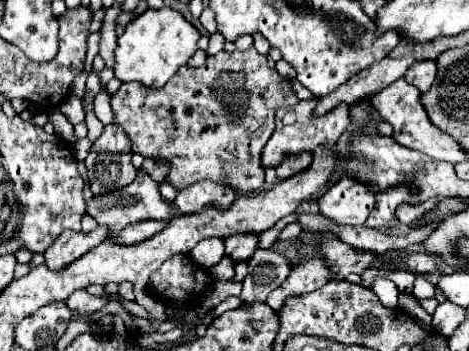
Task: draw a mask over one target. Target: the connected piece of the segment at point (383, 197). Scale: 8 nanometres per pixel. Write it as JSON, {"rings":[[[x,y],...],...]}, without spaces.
{"rings":[[[404,186],[376,194],[376,208],[372,212],[372,218],[366,220],[366,224],[376,230],[394,230],[400,224],[400,220],[396,218],[396,208],[402,202],[408,202],[408,198],[410,194],[408,190],[404,190]]]}

